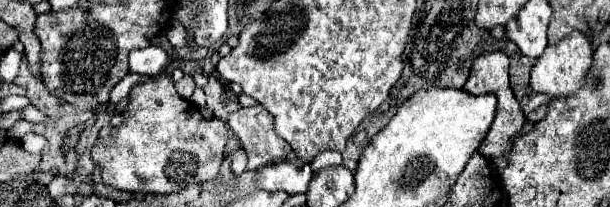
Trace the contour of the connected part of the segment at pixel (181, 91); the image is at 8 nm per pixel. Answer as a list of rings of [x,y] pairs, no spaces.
[[[184,75],[178,83],[176,83],[176,93],[182,97],[182,99],[190,99],[192,93],[194,93],[194,81],[190,75]]]

